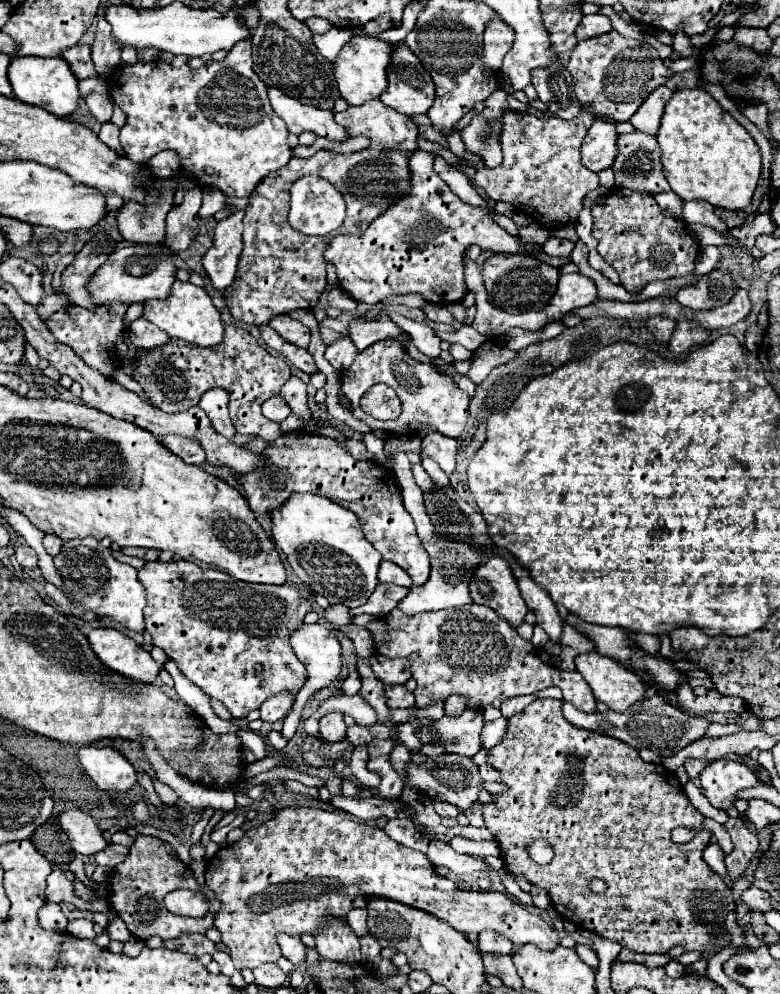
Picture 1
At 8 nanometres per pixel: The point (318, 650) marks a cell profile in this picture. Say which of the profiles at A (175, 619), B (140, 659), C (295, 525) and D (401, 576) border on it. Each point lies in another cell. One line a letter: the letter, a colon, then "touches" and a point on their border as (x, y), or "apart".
A: touches (298, 658)
B: apart
C: apart
D: apart

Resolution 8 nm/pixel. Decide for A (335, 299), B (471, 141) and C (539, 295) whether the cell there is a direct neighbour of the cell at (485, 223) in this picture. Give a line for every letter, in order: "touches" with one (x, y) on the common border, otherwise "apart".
A: touches (348, 294)
B: apart
C: touches (508, 253)

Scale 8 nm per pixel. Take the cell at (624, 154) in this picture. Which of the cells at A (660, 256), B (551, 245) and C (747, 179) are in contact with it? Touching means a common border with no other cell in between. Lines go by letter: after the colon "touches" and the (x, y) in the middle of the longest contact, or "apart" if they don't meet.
A: touches (634, 189)
B: apart
C: touches (661, 164)

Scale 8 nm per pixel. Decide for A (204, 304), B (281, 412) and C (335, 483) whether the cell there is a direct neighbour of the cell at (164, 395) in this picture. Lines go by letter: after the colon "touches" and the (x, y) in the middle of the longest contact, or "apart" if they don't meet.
A: touches (199, 345)
B: touches (264, 415)
C: touches (274, 439)

